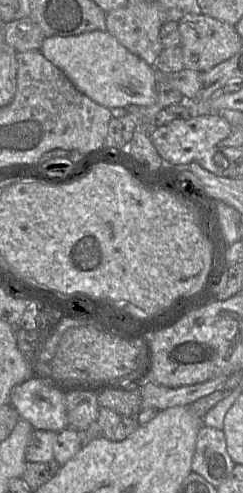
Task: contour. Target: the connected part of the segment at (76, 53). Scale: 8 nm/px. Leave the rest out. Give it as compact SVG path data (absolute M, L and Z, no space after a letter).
M108 31L49 36L40 52L58 67L81 93L109 109L151 105L156 101L156 69L126 49Z

